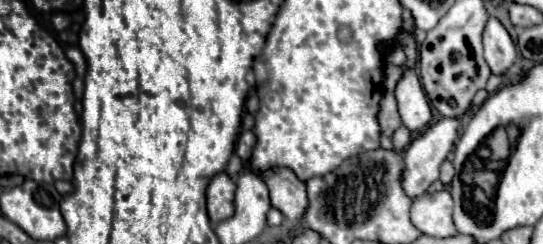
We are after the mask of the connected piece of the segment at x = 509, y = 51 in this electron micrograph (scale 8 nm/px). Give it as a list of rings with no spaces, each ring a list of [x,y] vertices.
[[[490,17],[484,29],[484,59],[494,75],[504,75],[516,61],[516,47],[504,25]]]

